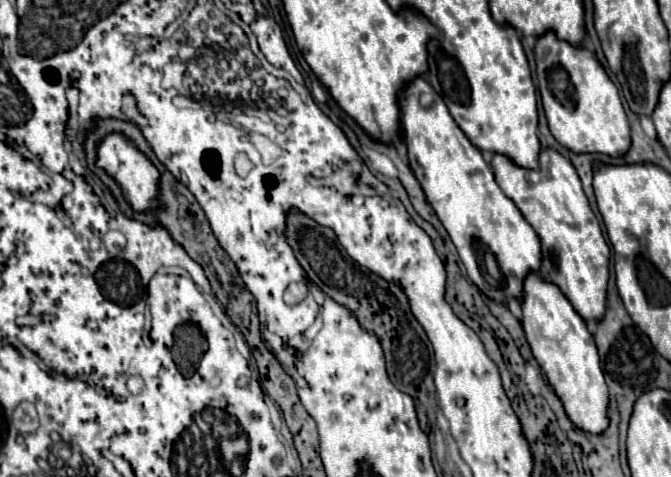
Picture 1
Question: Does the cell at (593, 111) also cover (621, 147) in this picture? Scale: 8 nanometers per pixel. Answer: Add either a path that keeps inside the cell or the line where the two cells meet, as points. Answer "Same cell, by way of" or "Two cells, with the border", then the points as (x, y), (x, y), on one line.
Same cell, by way of (618, 139)

